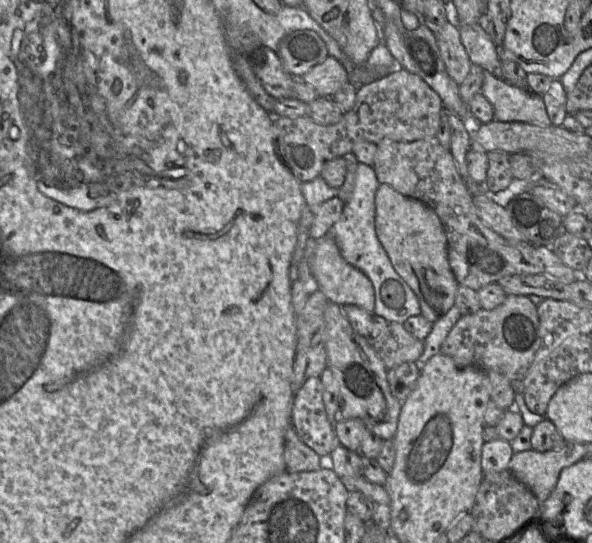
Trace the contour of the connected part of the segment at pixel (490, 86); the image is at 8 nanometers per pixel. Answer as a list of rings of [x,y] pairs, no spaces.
[[[484,71],[480,92],[490,102],[494,120],[500,122],[524,122],[537,126],[551,126],[542,95],[523,90]]]

